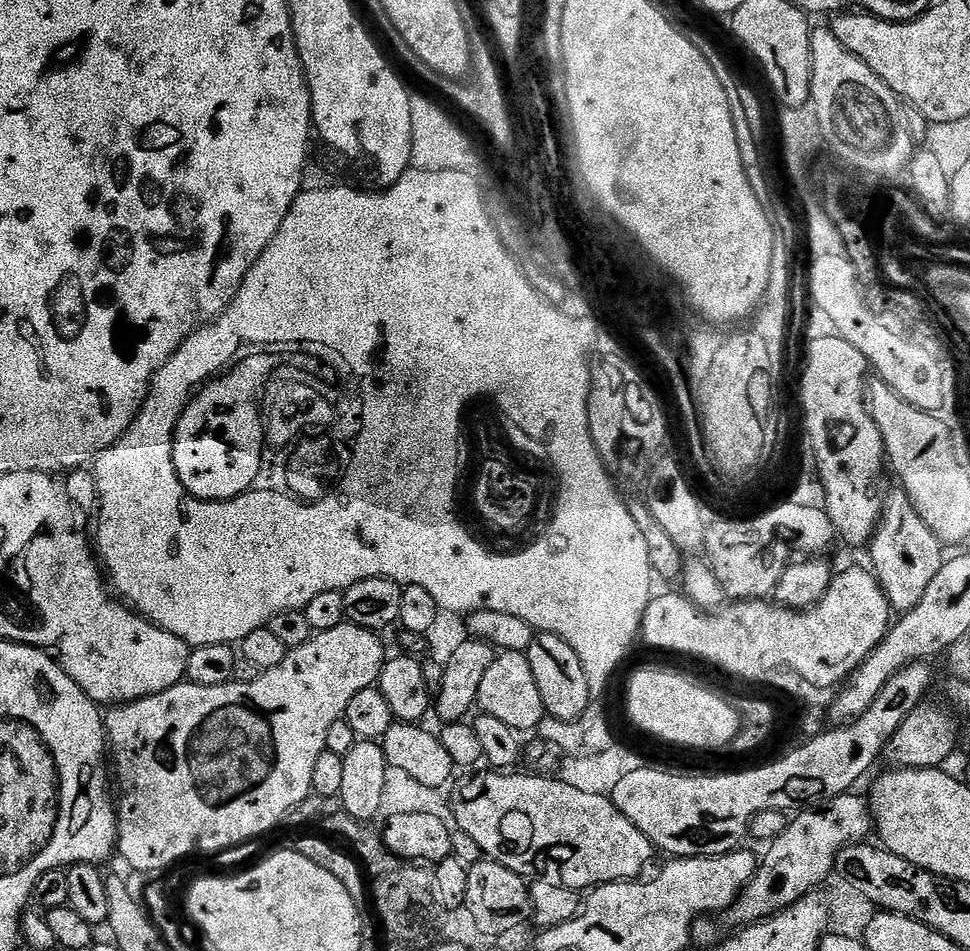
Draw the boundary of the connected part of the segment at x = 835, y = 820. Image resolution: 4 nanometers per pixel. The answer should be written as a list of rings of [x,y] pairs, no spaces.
[[[845,794],[835,796],[829,800],[823,800],[811,808],[805,808],[793,815],[787,821],[785,829],[767,845],[768,853],[759,857],[756,872],[752,881],[741,890],[739,896],[726,909],[726,917],[735,926],[747,926],[756,924],[760,920],[769,920],[774,914],[786,910],[798,902],[798,898],[809,896],[817,891],[816,888],[829,875],[833,875],[836,866],[836,855],[848,844],[858,844],[865,839],[869,831],[873,831],[874,825],[870,815],[870,804],[857,794]]]

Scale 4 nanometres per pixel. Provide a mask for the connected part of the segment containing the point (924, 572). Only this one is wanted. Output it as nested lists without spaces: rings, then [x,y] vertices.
[[[896,490],[889,500],[887,497],[880,522],[872,534],[871,548],[871,571],[886,594],[889,609],[896,614],[906,613],[922,602],[926,586],[934,582],[934,574],[938,574],[946,559],[945,553],[940,553],[940,539],[926,526],[926,522],[922,522],[922,518],[918,518],[910,498],[902,490]]]

